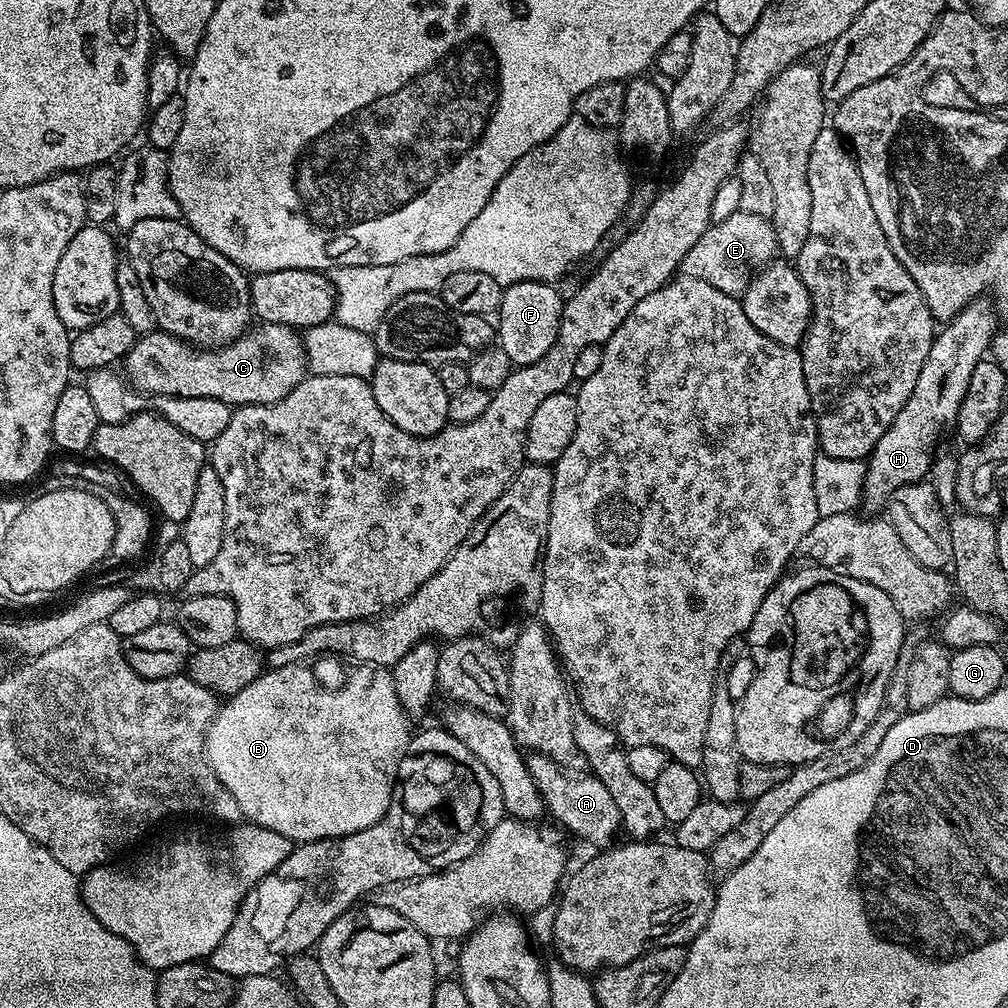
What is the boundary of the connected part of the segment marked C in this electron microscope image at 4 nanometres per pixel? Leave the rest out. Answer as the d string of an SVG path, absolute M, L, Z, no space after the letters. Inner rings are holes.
M266 323L249 327L234 342L211 350L153 330L137 338L122 361L124 379L145 397L218 398L230 406L278 402L304 381L308 371L301 333L281 324Z

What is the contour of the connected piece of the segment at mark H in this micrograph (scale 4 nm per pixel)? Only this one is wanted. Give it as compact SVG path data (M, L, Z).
M988 298L971 300L968 307L937 331L930 354L926 354L926 362L922 362L922 374L918 374L914 394L910 394L898 418L894 418L886 434L878 438L872 455L867 457L862 504L869 508L865 508L869 513L879 513L876 511L887 505L894 490L921 483L929 475L933 453L937 451L936 436L943 434L947 424L948 427L955 425L962 398L966 398L970 386L970 374L974 374L974 366L985 359L997 331L998 317L993 301Z

